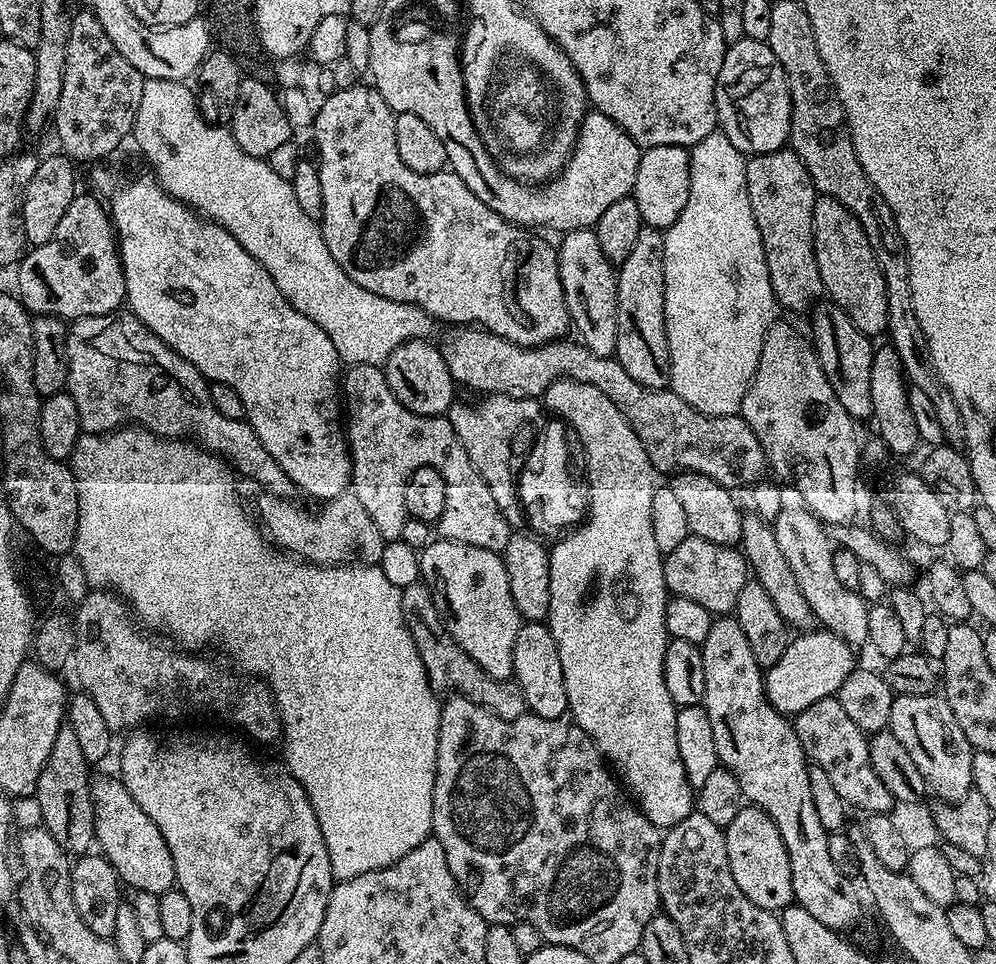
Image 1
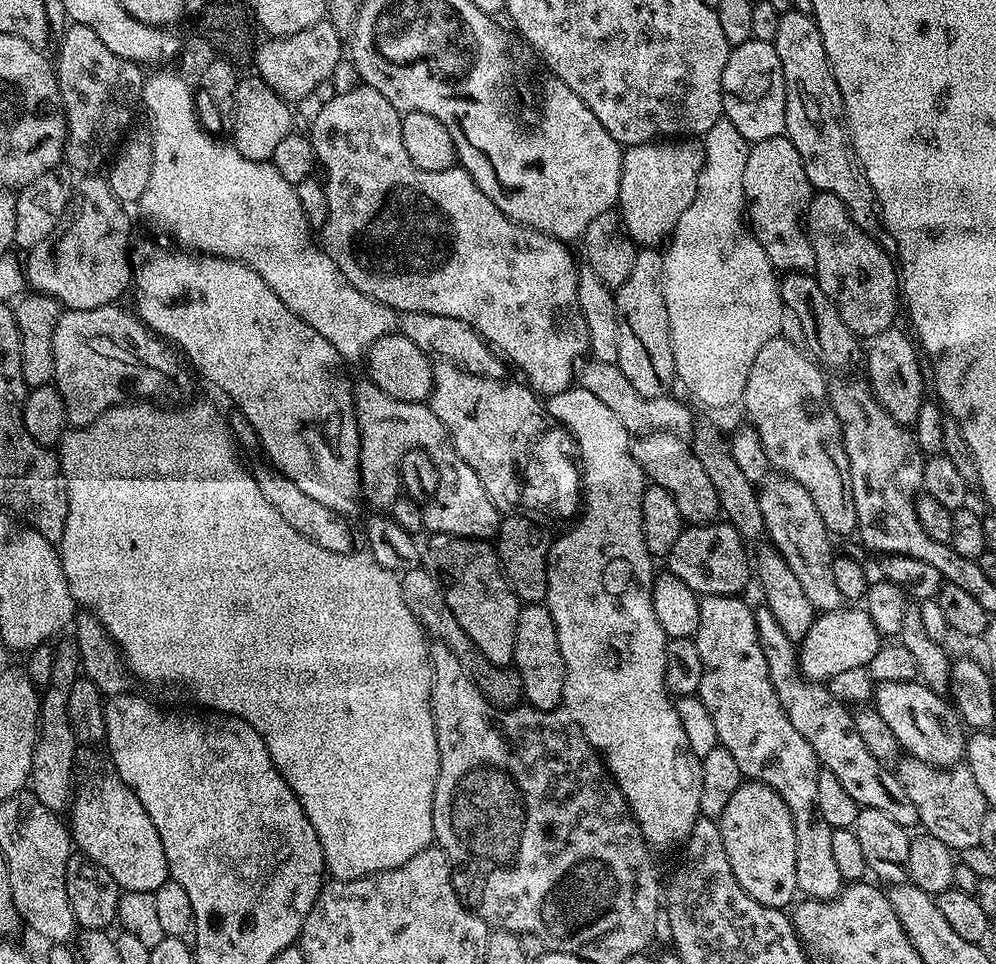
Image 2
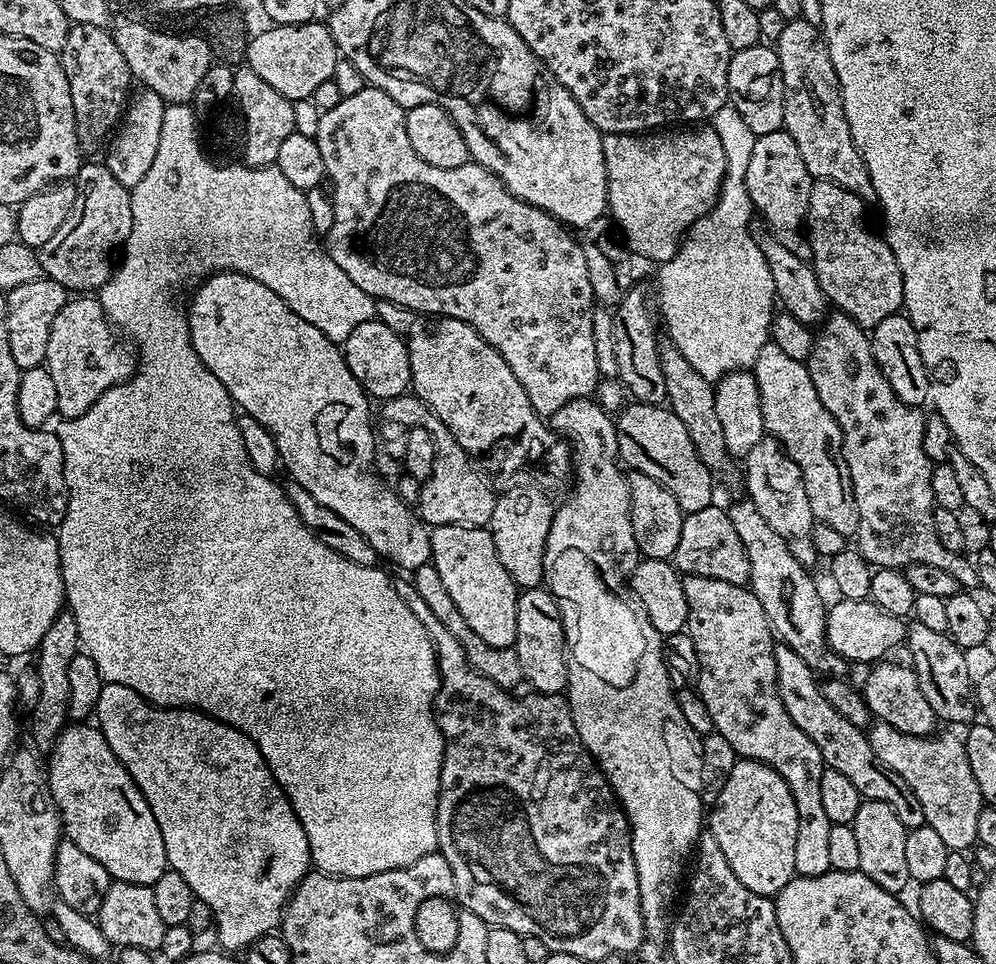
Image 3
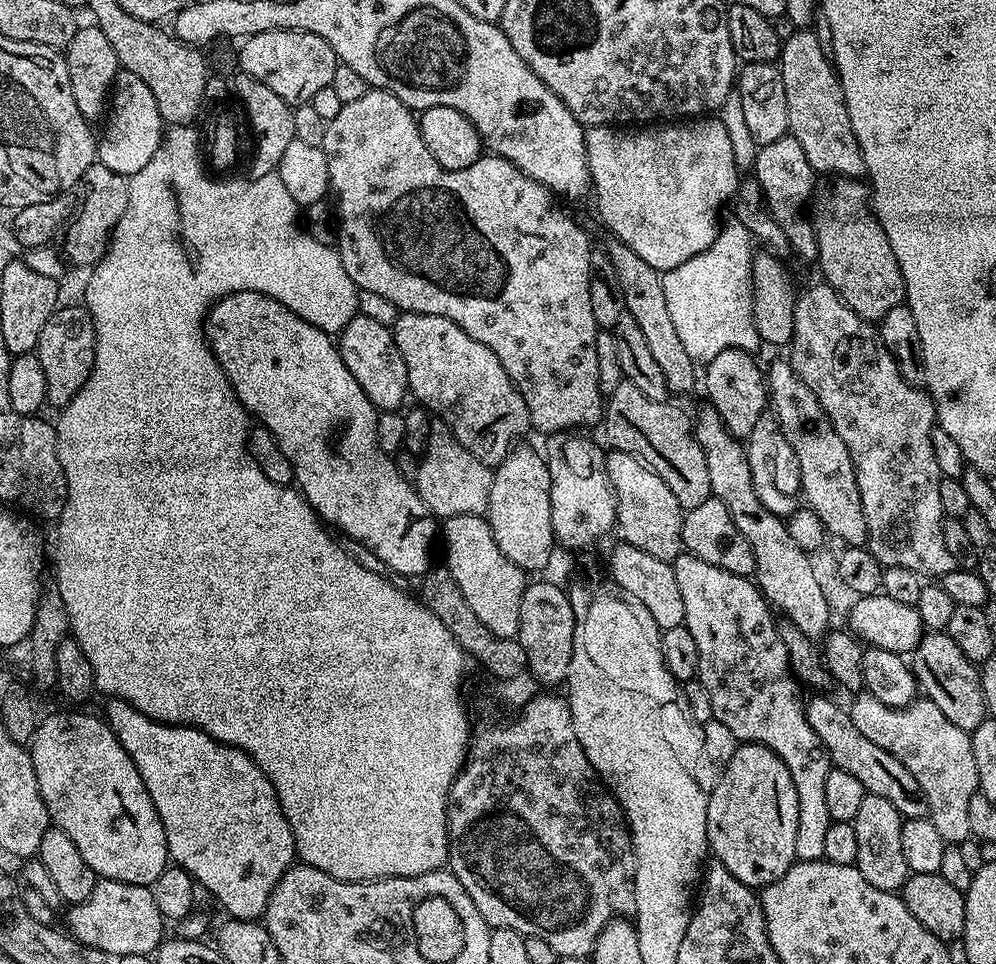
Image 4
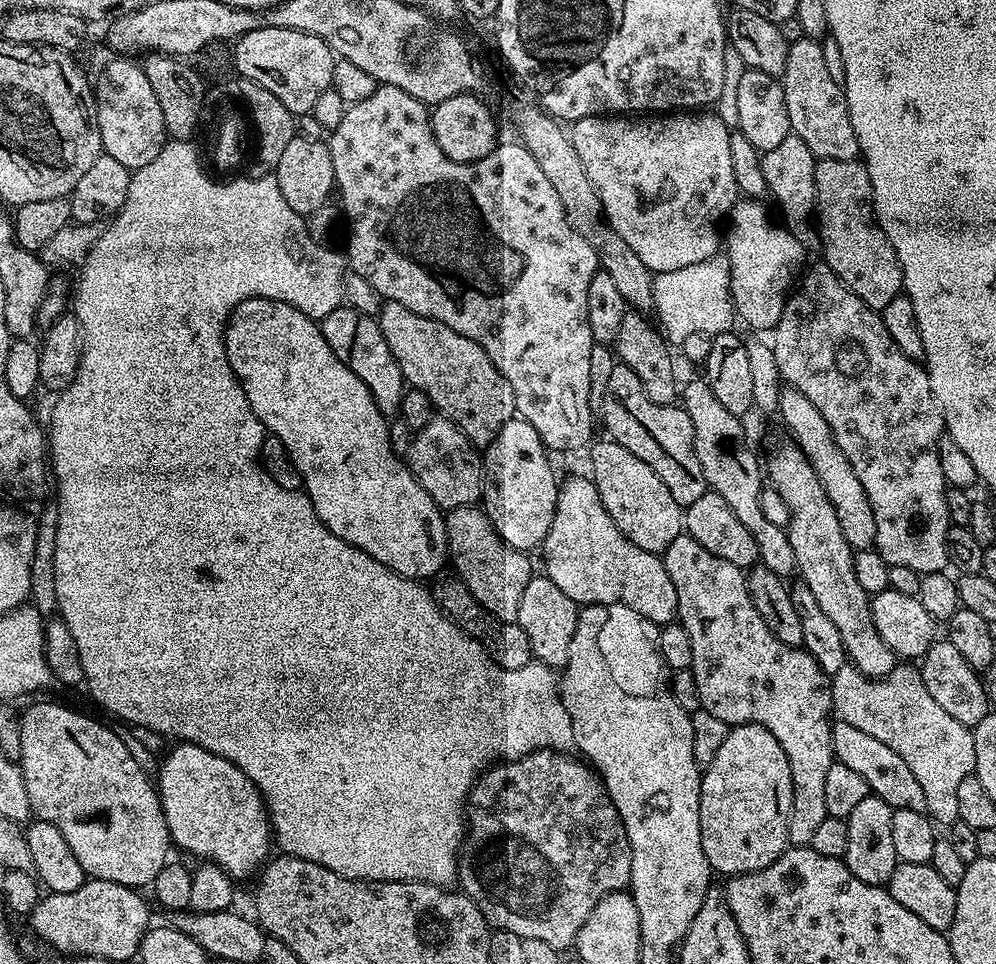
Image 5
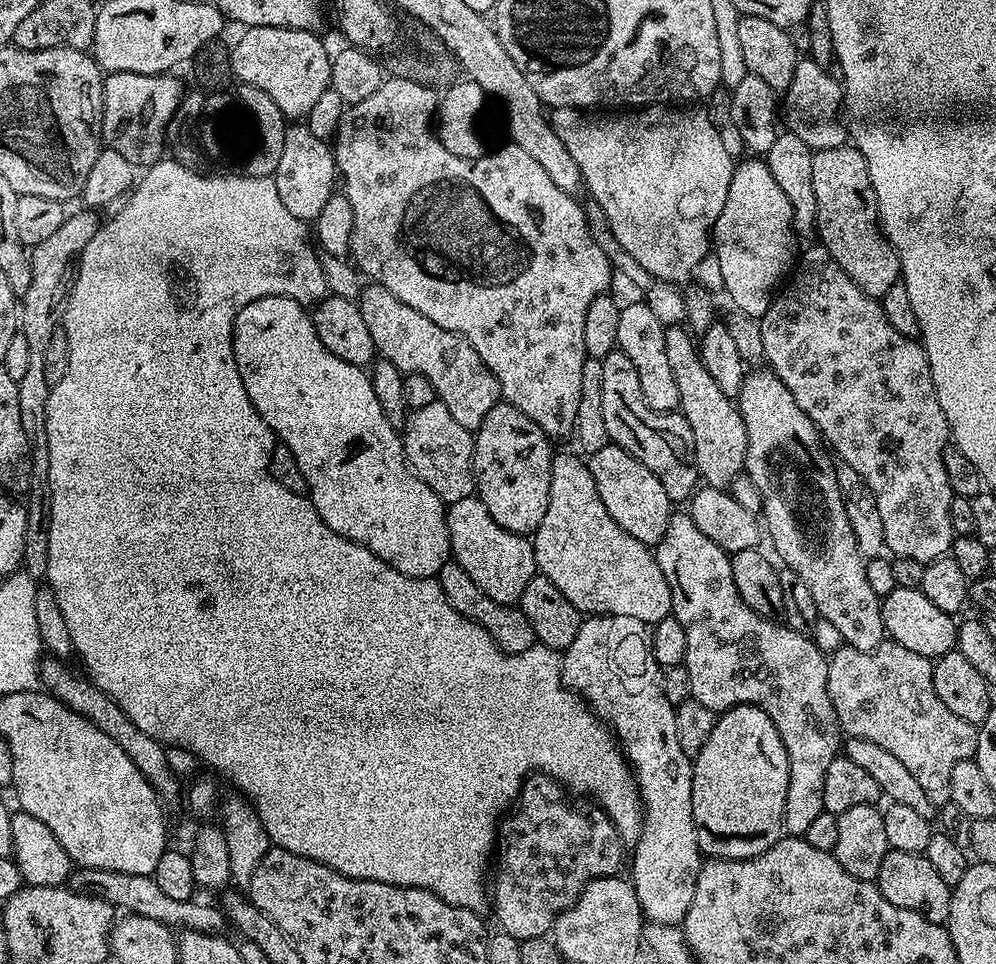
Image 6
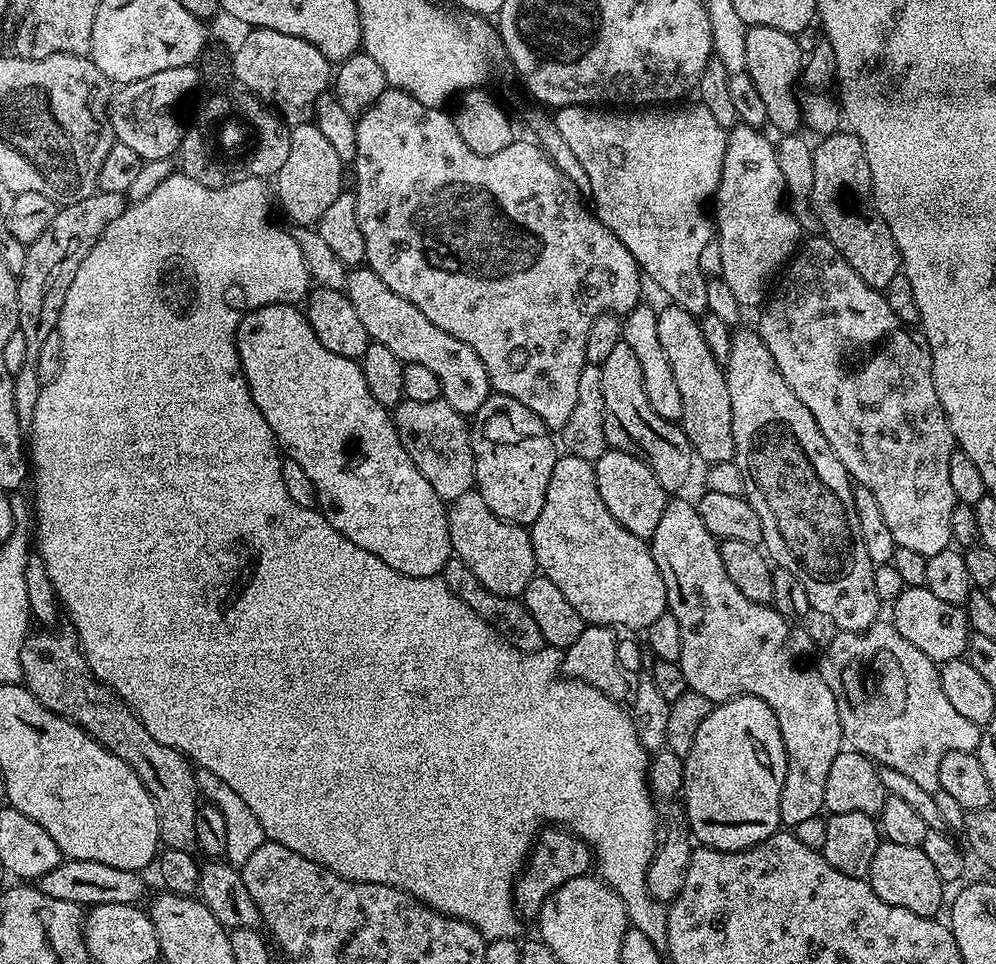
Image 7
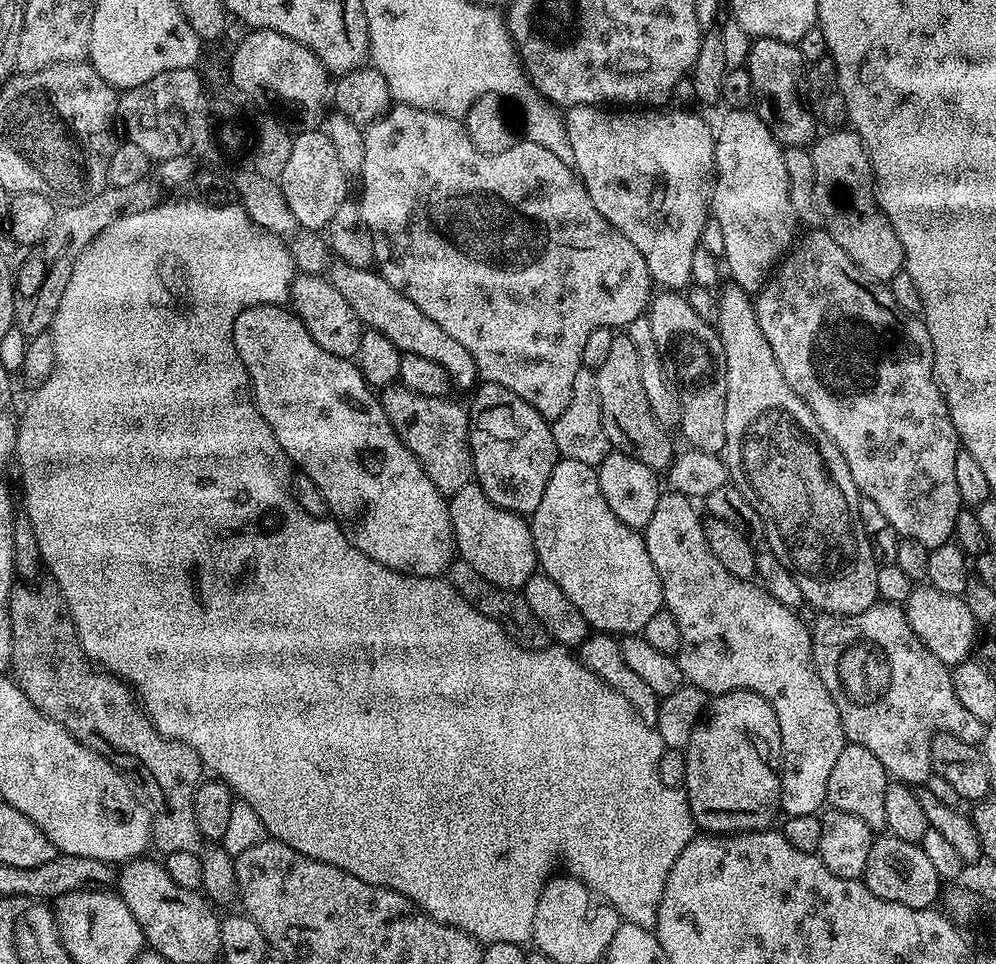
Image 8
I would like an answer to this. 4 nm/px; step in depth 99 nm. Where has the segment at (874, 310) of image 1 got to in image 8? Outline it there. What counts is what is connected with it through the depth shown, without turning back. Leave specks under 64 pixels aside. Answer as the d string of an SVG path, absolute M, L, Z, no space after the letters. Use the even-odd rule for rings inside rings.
M828 130L811 145L810 151L814 158L816 207L820 209L823 231L828 232L830 234L830 238L834 238L834 242L838 242L838 246L842 246L842 250L846 250L846 254L850 254L852 261L854 261L854 263L858 265L866 275L872 276L874 279L881 282L891 282L894 278L894 274L901 272L904 267L904 251L902 250L902 242L898 242L898 234L894 234L894 226L890 226L890 222L886 218L886 214L881 210L880 203L876 200L876 181L872 175L873 162L872 159L868 157L868 149L865 148L862 138L855 130Z

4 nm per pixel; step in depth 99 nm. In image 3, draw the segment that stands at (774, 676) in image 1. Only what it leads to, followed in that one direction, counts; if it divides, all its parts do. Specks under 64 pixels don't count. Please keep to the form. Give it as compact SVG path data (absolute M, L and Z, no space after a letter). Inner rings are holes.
M837 599L837 604L827 609L826 619L822 625L827 647L832 647L847 662L871 665L880 662L891 648L905 643L906 624L903 619L886 610L882 610L871 599L846 600Z

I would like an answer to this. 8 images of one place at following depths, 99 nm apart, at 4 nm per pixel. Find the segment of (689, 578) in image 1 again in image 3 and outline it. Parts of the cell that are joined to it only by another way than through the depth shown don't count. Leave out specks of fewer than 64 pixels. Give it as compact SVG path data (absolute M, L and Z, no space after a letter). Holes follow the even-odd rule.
M719 506L685 515L674 563L677 572L684 576L718 578L718 582L743 585L750 581L750 558L746 558L746 546L742 546L742 538L738 538L738 530L734 530L734 522L730 522L727 511Z

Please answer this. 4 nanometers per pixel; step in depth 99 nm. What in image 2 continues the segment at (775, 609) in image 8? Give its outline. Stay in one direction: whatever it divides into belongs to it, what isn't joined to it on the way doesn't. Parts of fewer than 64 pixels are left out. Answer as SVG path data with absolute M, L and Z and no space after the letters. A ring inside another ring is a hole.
M705 596L700 602L698 614L698 630L695 634L698 654L702 658L702 682L699 697L710 710L710 718L714 718L714 730L718 730L719 747L730 750L734 754L734 762L738 762L741 773L753 780L761 780L770 786L786 802L794 822L796 849L794 850L794 866L798 869L798 889L805 897L814 900L832 900L840 893L845 881L838 874L838 865L834 862L834 849L830 846L832 827L822 818L818 810L818 774L820 759L814 754L810 742L794 730L790 718L786 718L786 710L782 710L782 702L778 702L778 694L768 681L766 654L762 654L762 646L758 642L758 626L753 605L734 596Z

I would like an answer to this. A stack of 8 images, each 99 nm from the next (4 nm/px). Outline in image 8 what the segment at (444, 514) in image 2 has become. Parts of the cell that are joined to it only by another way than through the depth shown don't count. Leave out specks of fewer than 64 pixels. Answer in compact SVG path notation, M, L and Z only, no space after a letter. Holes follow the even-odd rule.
M393 386L379 393L390 426L398 438L414 454L414 458L426 470L426 478L434 482L437 490L450 498L462 486L473 483L472 451L468 445L468 414L465 405L455 404L452 398L423 396L403 386Z

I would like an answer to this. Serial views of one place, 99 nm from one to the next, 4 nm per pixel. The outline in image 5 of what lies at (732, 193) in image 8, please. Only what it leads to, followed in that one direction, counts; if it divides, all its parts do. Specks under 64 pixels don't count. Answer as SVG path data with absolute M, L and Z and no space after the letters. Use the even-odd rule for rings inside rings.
M749 198L737 199L733 204L730 213L732 225L726 228L726 259L735 315L739 319L741 316L750 327L767 333L782 318L794 281L805 267L806 250L783 223L772 224L767 210L760 204L759 199Z

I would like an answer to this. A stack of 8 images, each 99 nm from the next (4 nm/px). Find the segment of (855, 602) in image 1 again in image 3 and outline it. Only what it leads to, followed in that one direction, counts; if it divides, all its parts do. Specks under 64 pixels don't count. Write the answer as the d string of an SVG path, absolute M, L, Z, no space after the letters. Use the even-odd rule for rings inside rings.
M765 435L758 442L748 456L742 460L744 465L744 484L748 487L747 499L751 500L753 506L770 522L771 528L776 533L782 534L790 546L790 554L798 558L805 566L812 566L816 560L816 544L811 540L812 524L814 517L810 510L810 498L806 498L806 486L802 482L802 470L786 454L786 450L780 445L775 436Z

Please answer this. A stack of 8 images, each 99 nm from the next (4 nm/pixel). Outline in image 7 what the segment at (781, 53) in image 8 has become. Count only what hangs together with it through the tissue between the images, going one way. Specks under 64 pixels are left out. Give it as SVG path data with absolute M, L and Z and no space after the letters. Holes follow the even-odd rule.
M753 24L746 34L745 72L766 105L768 124L776 127L780 134L796 134L802 128L796 80L798 84L806 56L803 51L800 53L800 44L796 40L799 39L793 33L774 30L774 26Z

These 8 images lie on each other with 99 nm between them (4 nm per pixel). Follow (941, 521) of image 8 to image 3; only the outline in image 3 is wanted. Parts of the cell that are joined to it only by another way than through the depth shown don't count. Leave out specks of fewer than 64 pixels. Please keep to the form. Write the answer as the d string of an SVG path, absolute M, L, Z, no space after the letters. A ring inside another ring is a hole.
M833 311L819 325L812 342L812 353L806 363L822 406L830 410L834 422L838 422L842 430L844 457L850 470L850 482L854 486L854 502L858 506L858 530L854 540L860 553L876 568L903 570L909 564L926 562L926 566L938 566L938 570L954 574L961 589L975 589L978 585L975 563L967 555L946 550L934 526L934 465L930 458L926 458L926 450L922 450L925 413L902 402L898 394L890 390L890 382L886 382L878 362L874 362L869 333L855 324L845 312Z

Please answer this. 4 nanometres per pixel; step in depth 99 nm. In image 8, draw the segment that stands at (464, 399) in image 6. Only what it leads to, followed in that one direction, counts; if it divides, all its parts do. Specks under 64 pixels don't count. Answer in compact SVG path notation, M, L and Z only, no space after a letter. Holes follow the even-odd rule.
M333 259L327 265L326 278L334 286L334 290L338 290L338 294L342 294L346 302L350 302L350 310L358 314L364 328L373 328L378 330L378 334L386 334L386 338L390 338L390 342L394 342L401 353L422 354L422 358L438 362L452 376L457 389L471 389L477 383L478 373L474 358L470 358L470 350L450 338L450 334L446 334L446 330L442 330L442 326L438 326L434 318L426 318L426 314L422 314L422 310L418 310L418 306L414 306L414 302L410 302L406 294L394 290L394 286L390 286L390 282L386 282L379 271L350 266L346 262Z

